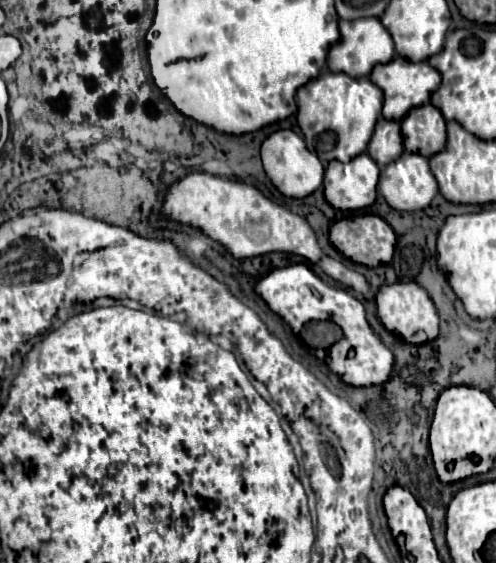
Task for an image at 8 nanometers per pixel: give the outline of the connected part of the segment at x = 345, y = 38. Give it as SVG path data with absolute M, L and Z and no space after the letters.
M359 18L353 22L339 20L339 30L341 40L331 46L327 58L327 66L331 72L343 72L351 78L363 78L369 76L369 70L373 70L375 64L389 62L389 58L395 56L391 34L385 30L385 26L381 26L379 18Z

